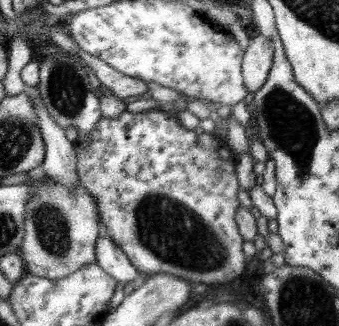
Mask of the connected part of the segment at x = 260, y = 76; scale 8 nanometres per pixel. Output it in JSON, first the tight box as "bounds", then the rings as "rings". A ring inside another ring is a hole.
{"bounds":[242,32,273,93],"rings":[[[266,32],[251,39],[242,60],[243,82],[248,92],[255,93],[266,83],[273,59],[273,46]]]}

